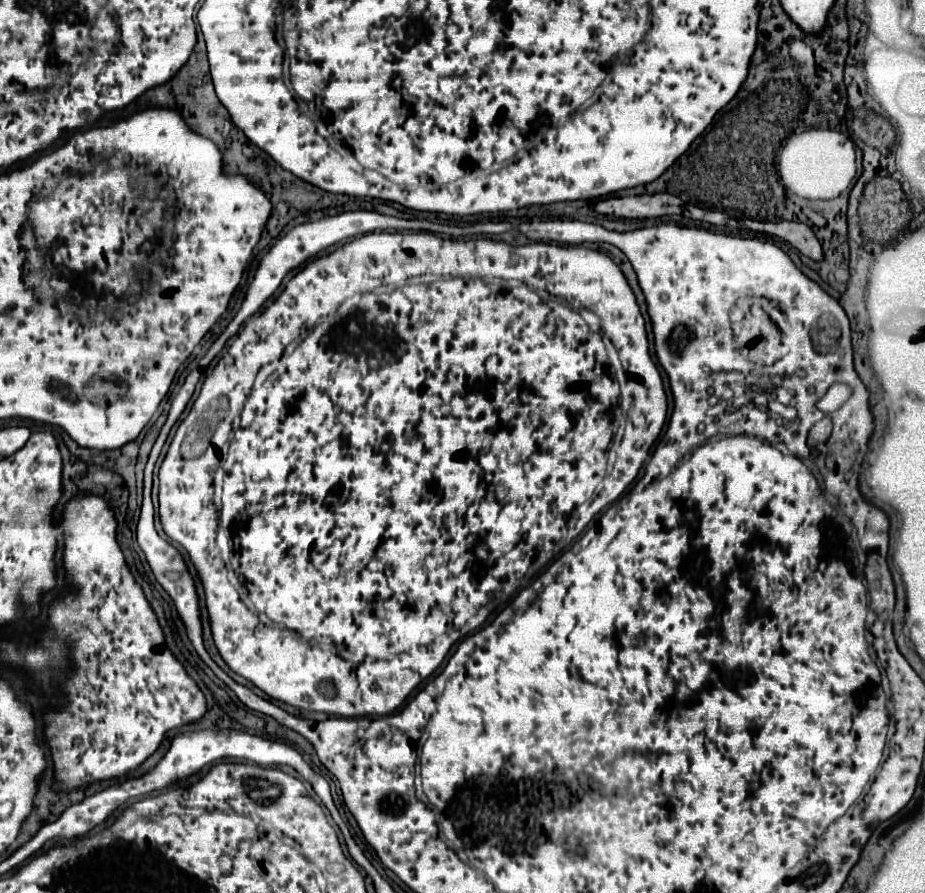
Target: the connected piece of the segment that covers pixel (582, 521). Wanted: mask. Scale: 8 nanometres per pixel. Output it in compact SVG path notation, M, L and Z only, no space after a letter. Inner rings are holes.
M370 233L370 235L364 235L364 237L358 237L358 239L354 239L354 241L350 241L350 243L346 243L346 245L342 245L342 247L338 247L338 249L336 249L336 251L332 251L332 253L330 253L330 255L324 255L324 257L318 257L318 259L314 259L314 261L310 261L310 263L308 263L308 265L306 265L306 267L304 267L304 269L302 269L302 271L300 271L300 273L296 273L296 275L294 275L294 277L292 277L292 279L290 279L290 281L288 281L288 283L286 283L286 287L284 287L284 291L282 291L282 293L280 293L280 295L278 295L278 299L274 299L274 301L272 301L272 303L270 303L270 305L268 305L268 309L264 309L264 311L260 311L260 313L256 313L256 315L254 315L254 317L250 317L250 319L248 319L248 321L246 321L246 323L244 323L244 327L242 327L242 329L240 329L240 333L238 333L238 337L234 337L234 339L232 339L232 341L230 341L230 343L228 343L228 347L226 347L226 349L224 349L224 351L222 351L222 355L220 355L220 359L218 359L218 363L216 363L216 367L214 367L214 369L212 369L212 371L210 371L210 373L206 373L206 379L204 379L204 385L202 385L202 389L200 389L200 395L198 395L198 399L196 399L196 401L194 401L194 405L192 405L192 409L190 409L190 413L188 413L188 415L186 415L186 419L184 419L184 421L182 421L182 423L180 423L180 427L178 427L178 431L176 431L176 435L174 435L174 439L172 439L172 443L170 443L170 449L168 449L168 455L166 455L166 459L164 459L164 463L162 463L162 467L160 467L160 473L158 473L158 477L160 477L160 491L158 491L158 497L160 497L160 521L162 521L162 529L164 529L164 533L166 533L166 535L168 535L168 539L170 539L170 541L174 541L174 543L178 543L178 545L180 545L180 547L184 547L184 549L186 549L186 553L188 553L188 557L190 557L190 561L192 561L192 565L194 565L194 567L196 567L196 571L198 571L198 577L200 577L200 581L202 581L202 587L204 587L204 595L206 595L206 609L208 609L208 619L210 619L210 629L212 629L212 637L214 637L214 645L216 645L216 649L218 649L218 653L220 653L220 655L222 655L222 659L224 659L224 661L226 661L226 665L228 665L228 667L230 667L230 669L232 669L232 671L234 671L234 673L238 673L238 675L242 675L242 677L244 677L244 679L248 679L248 681L250 681L250 683L254 683L254 685L256 685L256 687L258 687L258 689L262 689L262 691L264 691L264 693L266 693L266 695L268 695L268 697L272 697L272 699L276 699L276 701L282 701L282 703L286 703L286 705L292 705L292 707L298 707L298 709L306 709L306 711L322 711L322 713L330 713L330 715L338 715L338 717L366 717L366 715L380 715L380 717L382 717L382 715L390 715L390 713L394 713L394 711L396 711L396 709L398 709L398 707L400 707L400 705L402 705L402 703L404 703L404 701L406 701L406 697L408 697L408 695L410 695L410 693L412 693L412 691L414 691L414 689L416 689L416 687L418 687L418 685L420 685L420 683L422 683L422 681L426 681L426 679L428 679L428 677L430 677L430 675L432 675L432 673L434 673L434 671L436 671L436 669L438 669L438 667L440 667L440 665L442 665L442 661L444 661L444 657L446 657L446 655L448 655L448 651L450 651L450 649L452 649L452 645L454 645L454 643L458 643L458 641L460 641L460 639L464 639L464 637L468 637L468 635L470 635L470 633L472 633L472 631L476 631L476 629L478 629L478 627L482 627L482 625L484 625L484 623L486 623L486 619L488 619L488 617L490 617L490 615L492 615L492 613L494 613L494 611L496 611L496 609L498 609L498 607L500 607L500 605L504 605L504 603L506 603L506 601L510 601L510 599L512 599L512 597L514 597L514 595L516 595L516 593L518 593L518 591L520 591L520 589L522 589L522 587L524 587L524 585L530 585L530 583L532 583L532 581L534 581L534 579L536 579L536 577L538 577L538 575L540 575L540 571L544 571L544 567L546 567L546 565L550 565L550 563L552 563L552 561L554 561L554 559L558 559L558 557L560 557L560 555L562 555L562 551L564 551L564 549L566 549L566 547L568 547L568 549L570 549L570 545L572 545L572 541L574 541L574 539L576 539L576 537L578 537L578 535L580 535L580 533L582 533L582 531L584 531L584 527L586 527L586 525L588 525L588 523L590 523L590 521L592 521L592 517L594 517L594 515L596 515L596 513L600 513L600 511L602 511L602 509L604 509L604 507L606 507L606 505L610 505L610 503L614 503L614 501L616 501L616 499L618 499L618 497L620 497L620 495L622 495L622 493L624 493L624 489L626 489L626 487L628 487L628 485L630 485L630 483L632 483L632 481L634 481L634 479L636 479L636 477L638 477L638 473L640 473L640 467L642 467L642 465L644 465L644 461L646 461L646 459L648 459L648 453L650 453L650 447L652 447L652 445L654 445L654 441L656 441L656 439L658 439L658 435L660 435L660 431L662 431L662 427L664 427L664 421L666 421L666 413L668 413L668 411L666 411L666 409L668 409L668 403L666 403L666 393L664 393L664 383L662 383L662 377L660 377L660 371L658 371L658 367L656 367L656 365L654 365L654 361L652 361L652 357L650 357L650 351L648 351L648 339L646 339L646 327L644 327L644 317L642 317L642 313L640 313L640 309L638 309L638 303L636 303L636 297L634 297L634 293L632 293L632 289L630 289L630 285L628 285L628 281L626 281L626 277L624 277L624 275L622 275L622 271L620 271L620 267L618 267L618 265L616 265L616 263L614 263L614 261L612 261L612 259L610 259L610 257L606 257L606 255L604 255L604 253L600 253L600 251L594 251L594 249L588 249L588 247L578 247L578 245L574 245L574 247L564 247L564 245L552 245L552 243L528 243L528 245L520 245L520 255L518 255L518 253L516 253L516 251L514 251L514 249L512 249L512 247L508 247L508 245L506 245L506 243L502 243L502 241L492 241L492 239L468 239L468 241L456 241L456 239L444 239L444 237L438 237L438 235L434 235L434 233ZM388 285L390 285L390 297L378 297L378 301L374 301L374 303L370 303L370 305L362 305L362 303L366 303L366 299L368 299L368 297L374 297L374 295L378 295L378 293L372 293L372 291L374 291L374 289L382 289L382 287L384 287L384 289L388 289ZM356 293L360 293L360 295L362 295L362 293L366 293L366 295L362 295L362 297L358 297L358 305L342 305L342 303L344 303L344 301L346 301L346 299L350 299L350 297L352 297L352 295L356 295ZM356 307L358 307L358 309L360 309L360 311L356 311L356 313L358 313L358 315L356 315L356 317L352 317L352 315L348 315L348 313L350 313L350 311L352 311L352 309L356 309ZM336 311L338 311L338 317L342 317L342 319L338 319L338 321L334 321L334 323L330 323L330 325L326 325L326 329L322 329L322 333L318 333L318 337L310 337L310 331L312 331L312 329L314 329L314 327L316 327L316 325L318 325L318 323L322 323L322 319L328 319L328 317L334 317L334 315L336 315ZM594 313L596 313L596 315L600 315L600 319L602 319L602 331L606 331L606 335L608 335L608 337L610 337L610 339L612 339L612 343L614 343L614 345L618 345L618 351L620 351L620 361L622 361L622 365L624 365L624 369L626 369L626 373L628 373L628 381L630 381L630 383L632 383L632 393L634 393L634 403L632 403L632 409L630 409L630 419L628 419L628 425L626 425L626 435L624 435L624 439L622 439L622 441L620 441L620 443L618 443L618 445L616 445L616 461L614 461L614 463L612 463L612 465L610 465L610 451L612 451L612 447L614 447L614 431L612 431L612 419L614 419L614 407L616 407L616 405L618 405L618 397L620 397L620 385L618 385L618 381L616 381L616 375L614 375L614 373L612 373L612 369L610 369L610 361L608 361L608 353L606 353L606 347L604 347L604 343L602 343L602 333L594 333ZM296 337L300 337L300 339L298 339L298 341L296 341L296 345L298 345L298 347L296 347L296 349L290 349L290 351L288 351L288 345L290 345L290 343L294 343L294 339L296 339ZM566 377L572 377L572 379L574 379L574 383L566 383ZM228 437L230 437L230 438L229 438L229 440L230 440L230 447L228 447L228 455L226 455L226 461L224 461L224 463L221 463L221 459L220 459L220 449L222 449L222 448L223 448L223 447L224 447L224 443L225 443L225 444L227 444L227 443L228 443ZM222 469L224 469L224 493L222 493L222 487L223 487L223 479L218 479L218 476L219 476L219 475L220 475L220 473L221 473L221 471L222 471Z

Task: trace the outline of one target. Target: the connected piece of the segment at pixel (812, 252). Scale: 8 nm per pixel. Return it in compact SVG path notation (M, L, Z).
M782 221L782 223L774 223L774 225L766 225L762 222L761 233L770 233L776 235L788 243L792 243L802 255L808 255L814 261L822 259L822 247L820 241L816 239L816 235L812 233L812 229L804 223L796 223L796 221Z

